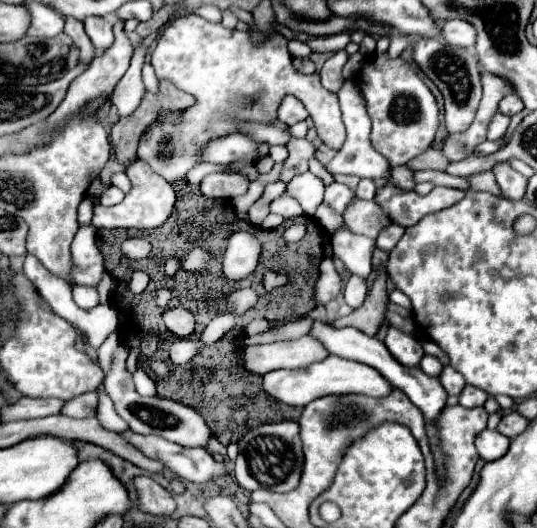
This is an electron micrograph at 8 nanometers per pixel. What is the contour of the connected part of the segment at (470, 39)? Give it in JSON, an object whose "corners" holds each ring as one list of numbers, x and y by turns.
{"corners":[[452,19,444,23,444,33,446,33,446,43,448,45,458,45,458,47,474,47,476,43,476,29,472,23,464,19]]}

